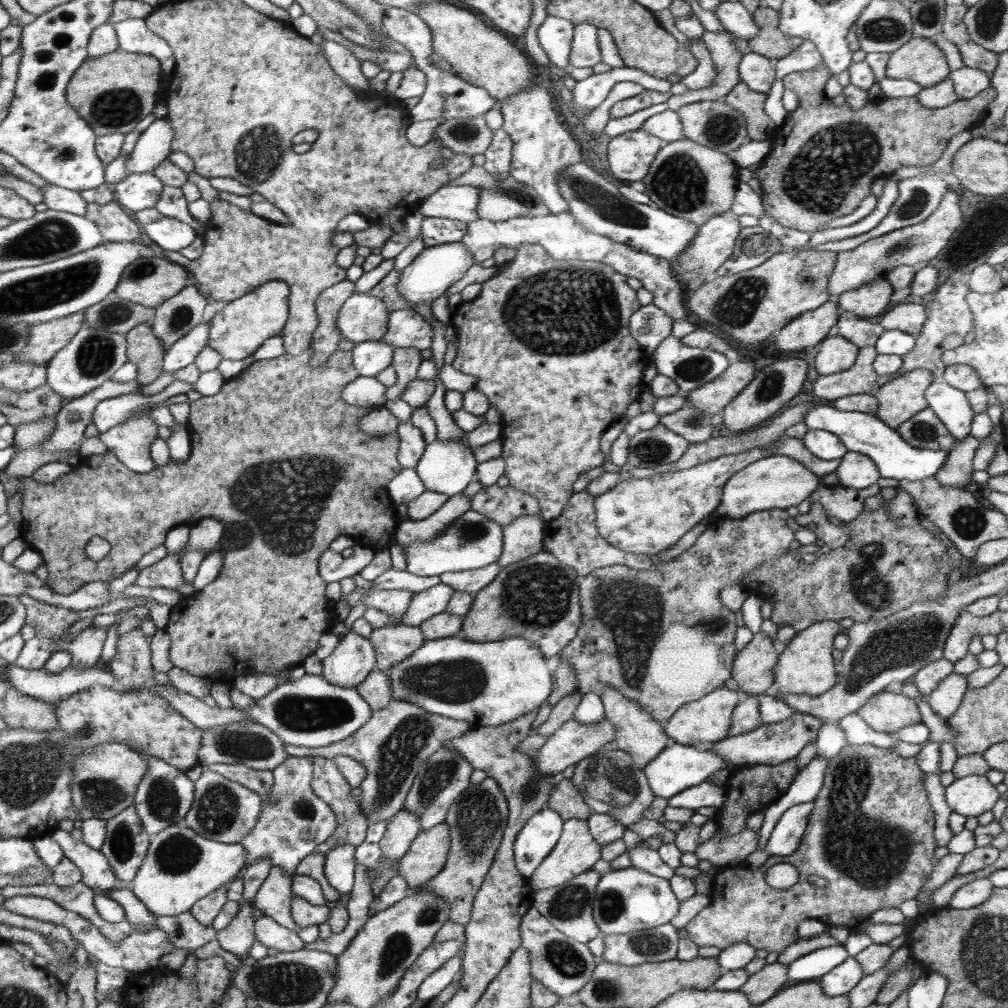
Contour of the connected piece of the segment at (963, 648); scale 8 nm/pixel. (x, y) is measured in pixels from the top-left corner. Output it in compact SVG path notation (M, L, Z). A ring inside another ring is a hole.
M964 610L958 618L956 624L952 626L950 634L944 644L943 657L948 662L958 662L963 656L968 654L970 639L974 635L984 634L984 620L972 613Z

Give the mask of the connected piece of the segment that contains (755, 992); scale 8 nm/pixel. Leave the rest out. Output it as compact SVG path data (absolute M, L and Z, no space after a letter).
M776 961L766 963L756 974L749 975L739 990L750 1004L757 1007L788 985L788 966Z

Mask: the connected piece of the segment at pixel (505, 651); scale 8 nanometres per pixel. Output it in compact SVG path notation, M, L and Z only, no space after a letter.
M457 636L434 640L425 639L422 646L418 647L410 656L402 659L398 663L394 663L394 665L390 666L388 672L384 673L390 678L390 688L392 688L392 698L394 700L406 700L410 704L420 706L422 710L426 710L430 714L438 714L438 716L468 722L472 726L478 726L481 723L484 726L501 725L528 714L530 711L540 707L541 704L548 702L548 696L550 696L553 685L551 671L546 666L546 658L542 656L540 648L534 642L530 642L530 640L526 640L526 638L520 636L510 636L510 638L504 638L496 642L472 642L470 640L460 639Z

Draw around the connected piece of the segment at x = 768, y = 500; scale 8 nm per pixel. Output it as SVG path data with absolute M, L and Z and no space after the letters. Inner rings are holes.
M774 454L751 462L736 472L732 478L728 478L726 486L722 488L722 500L711 516L740 519L754 511L798 506L820 485L820 477L802 463L786 455Z

